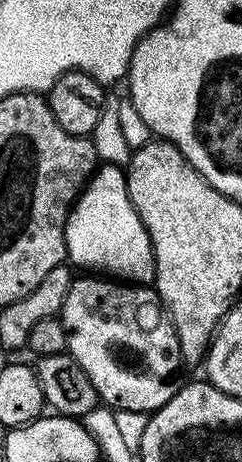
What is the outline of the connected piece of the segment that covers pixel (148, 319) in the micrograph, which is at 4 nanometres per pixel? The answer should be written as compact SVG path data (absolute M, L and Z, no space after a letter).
M78 276L75 277L72 288L68 292L68 297L64 299L64 308L60 315L66 333L66 348L68 353L76 360L76 364L80 364L80 368L88 376L88 380L92 380L92 384L96 388L101 405L104 407L111 406L114 410L127 410L130 414L149 415L151 412L161 408L164 404L168 404L168 400L172 400L172 396L178 391L180 379L178 379L178 369L183 369L184 363L180 356L180 344L178 337L174 331L174 325L166 312L157 293L149 285L146 284L123 284L118 280L111 280L106 276Z

